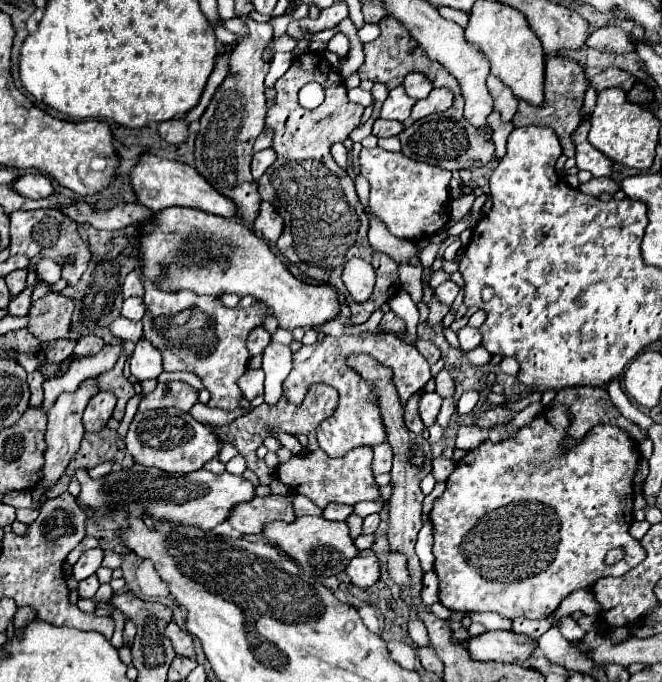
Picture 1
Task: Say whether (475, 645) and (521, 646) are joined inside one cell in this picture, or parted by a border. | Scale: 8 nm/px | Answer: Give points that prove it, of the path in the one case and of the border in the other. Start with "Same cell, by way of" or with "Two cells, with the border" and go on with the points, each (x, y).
Same cell, by way of (498, 647)

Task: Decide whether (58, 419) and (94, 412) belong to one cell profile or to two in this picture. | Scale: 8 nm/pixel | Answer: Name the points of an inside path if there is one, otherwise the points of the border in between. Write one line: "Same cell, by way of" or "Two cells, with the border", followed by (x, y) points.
Two cells, with the border (86, 432), (82, 424), (83, 411), (85, 410), (87, 403), (89, 403), (89, 401), (98, 392)

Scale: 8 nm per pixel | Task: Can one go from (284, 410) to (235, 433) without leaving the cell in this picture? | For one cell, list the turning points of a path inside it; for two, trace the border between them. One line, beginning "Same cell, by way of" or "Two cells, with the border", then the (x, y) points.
Same cell, by way of (243, 431)

